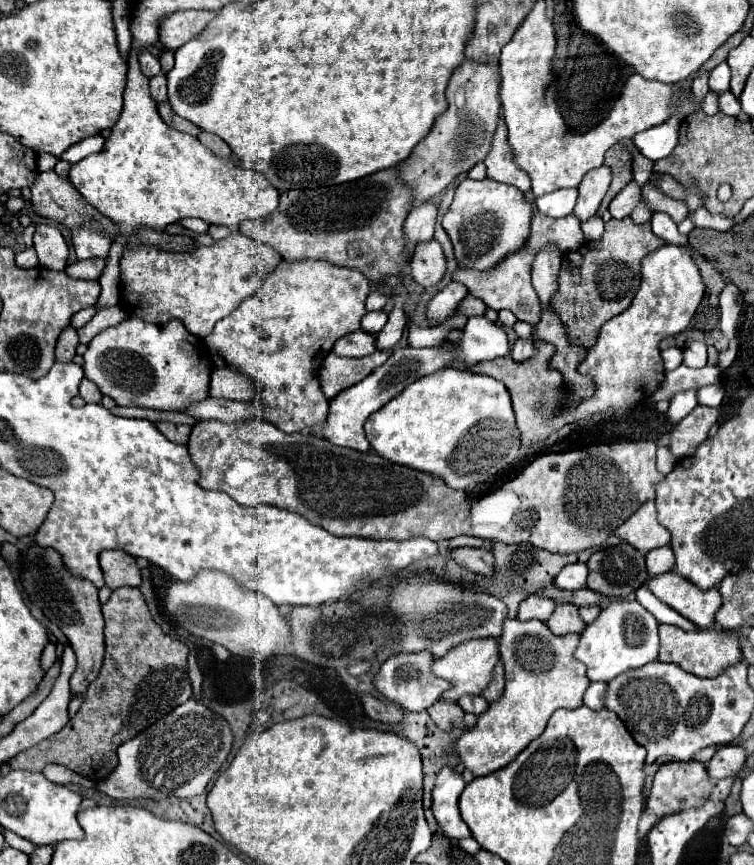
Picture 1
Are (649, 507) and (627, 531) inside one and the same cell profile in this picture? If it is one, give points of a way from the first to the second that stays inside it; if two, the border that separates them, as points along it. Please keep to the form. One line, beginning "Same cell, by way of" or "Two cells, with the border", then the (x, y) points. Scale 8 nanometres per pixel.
Same cell, by way of (641, 522)

